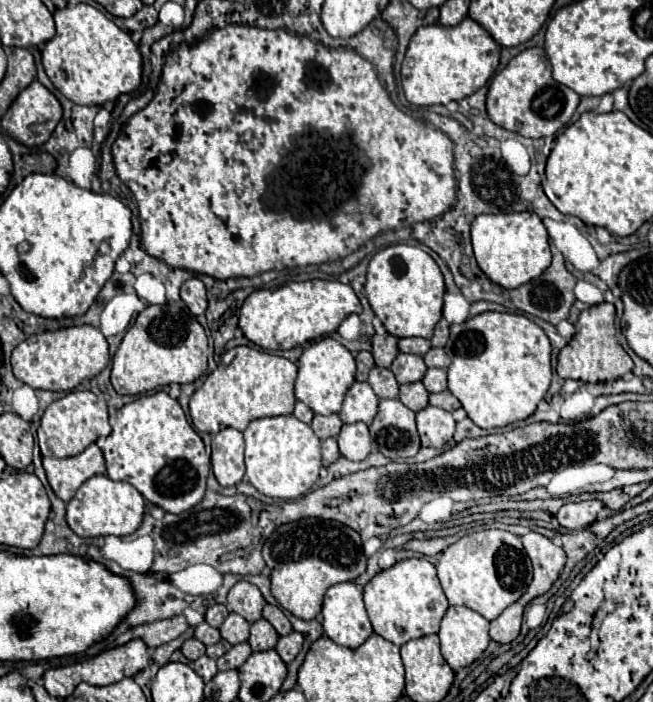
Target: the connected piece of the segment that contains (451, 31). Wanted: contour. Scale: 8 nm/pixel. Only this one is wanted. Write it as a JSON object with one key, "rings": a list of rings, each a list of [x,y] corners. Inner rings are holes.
{"rings":[[[466,17],[456,27],[426,25],[420,27],[408,43],[402,61],[402,89],[412,105],[446,105],[460,101],[488,83],[500,59],[498,43],[474,19]]]}

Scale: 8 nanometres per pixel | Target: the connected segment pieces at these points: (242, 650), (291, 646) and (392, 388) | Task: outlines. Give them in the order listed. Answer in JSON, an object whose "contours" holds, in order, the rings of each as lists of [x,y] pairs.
{"contours":[[[[238,643],[238,645],[234,645],[226,655],[222,655],[222,657],[218,659],[218,669],[220,669],[220,671],[238,669],[238,667],[250,657],[250,653],[252,653],[252,649],[250,649],[248,643]]],[[[292,631],[290,635],[284,635],[284,637],[278,639],[276,653],[282,657],[284,663],[290,663],[290,661],[294,661],[294,657],[298,655],[298,651],[302,649],[302,641],[304,641],[304,637],[300,633]]],[[[374,367],[370,371],[368,383],[372,385],[374,393],[378,399],[396,399],[398,397],[398,381],[390,369],[384,367]]]]}

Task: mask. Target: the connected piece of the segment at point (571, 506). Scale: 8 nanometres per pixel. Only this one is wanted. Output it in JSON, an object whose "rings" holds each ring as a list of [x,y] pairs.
{"rings":[[[580,501],[580,503],[566,503],[558,513],[556,521],[566,529],[578,529],[594,523],[598,511],[604,505],[600,501]]]}

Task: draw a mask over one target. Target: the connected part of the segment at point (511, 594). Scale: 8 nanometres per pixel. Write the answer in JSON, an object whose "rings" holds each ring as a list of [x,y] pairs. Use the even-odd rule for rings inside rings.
{"rings":[[[500,529],[478,531],[458,539],[442,553],[436,569],[450,605],[470,607],[488,621],[496,619],[508,605],[520,599],[532,581],[532,563],[520,537]]]}

